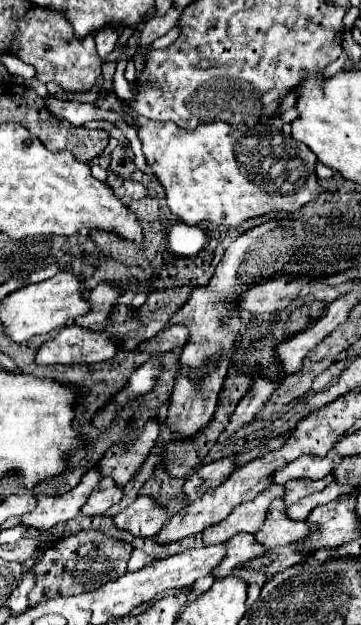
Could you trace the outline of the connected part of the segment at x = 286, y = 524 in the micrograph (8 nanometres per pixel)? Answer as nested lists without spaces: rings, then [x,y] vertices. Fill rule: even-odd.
[[[274,499],[274,503],[270,503],[270,507],[268,507],[264,525],[254,533],[254,537],[264,547],[272,549],[272,547],[282,547],[282,545],[294,543],[298,539],[304,539],[310,533],[312,533],[312,527],[306,521],[288,519],[286,511],[284,511],[284,501]]]

